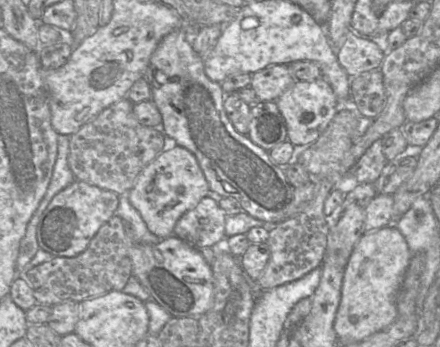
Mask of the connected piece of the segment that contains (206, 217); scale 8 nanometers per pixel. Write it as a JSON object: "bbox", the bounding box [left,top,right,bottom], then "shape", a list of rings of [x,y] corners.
{"bbox":[173,197,228,249],"shape":[[[205,197],[178,219],[173,235],[197,249],[211,247],[228,238],[225,236],[226,217],[217,201]]]}

